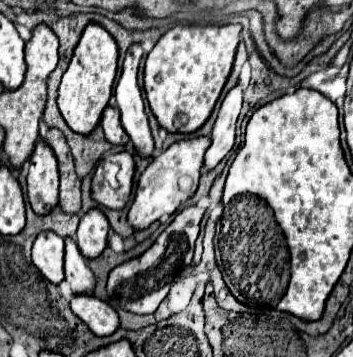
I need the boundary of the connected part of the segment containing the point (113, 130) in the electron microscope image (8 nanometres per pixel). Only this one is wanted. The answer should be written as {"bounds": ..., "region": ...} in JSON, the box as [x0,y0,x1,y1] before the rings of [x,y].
{"bounds":[101,108,129,146],"region":[[[105,108],[103,112],[103,120],[101,120],[101,126],[103,126],[103,132],[105,132],[105,138],[115,144],[115,146],[125,146],[129,142],[129,136],[125,134],[123,126],[121,126],[121,120],[119,120],[119,110],[117,108]]]}

